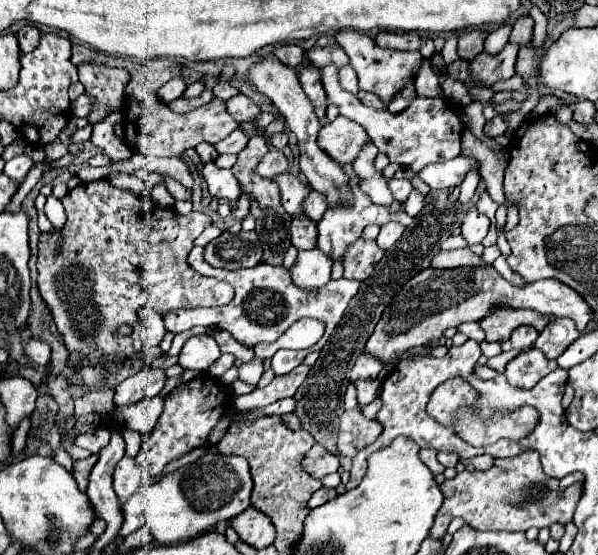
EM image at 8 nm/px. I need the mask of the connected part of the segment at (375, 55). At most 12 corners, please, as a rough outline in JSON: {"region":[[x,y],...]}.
{"region":[[337,33],[359,89],[389,101],[415,79],[423,55]]}

